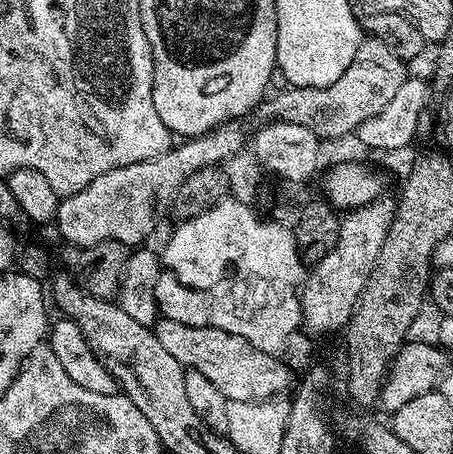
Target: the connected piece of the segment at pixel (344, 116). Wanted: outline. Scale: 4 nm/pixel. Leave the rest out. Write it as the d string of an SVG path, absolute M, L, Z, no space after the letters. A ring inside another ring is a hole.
M372 35L361 40L350 67L346 67L346 71L342 71L342 75L338 75L338 79L334 79L330 87L288 87L285 88L285 93L273 92L256 106L254 113L255 116L260 116L259 120L264 123L273 119L298 123L314 131L314 135L321 139L340 137L343 133L351 134L370 115L378 115L378 111L382 111L382 107L390 103L390 96L402 87L408 76L405 66L407 67L407 64L390 48L387 40Z

